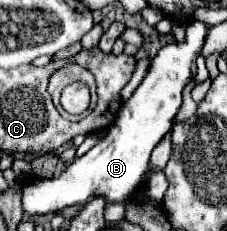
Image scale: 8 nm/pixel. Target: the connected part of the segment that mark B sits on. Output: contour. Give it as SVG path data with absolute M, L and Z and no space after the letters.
M191 21L187 25L185 41L169 43L159 49L151 59L149 71L135 93L121 105L117 119L109 127L107 137L103 137L91 151L69 163L69 167L51 179L33 179L23 189L23 213L45 215L57 213L71 205L83 205L93 195L105 195L110 202L126 203L137 187L141 185L145 173L149 171L149 155L153 147L171 129L171 121L181 107L181 91L197 73L197 57L201 55L201 45L207 37L209 25L203 21Z

